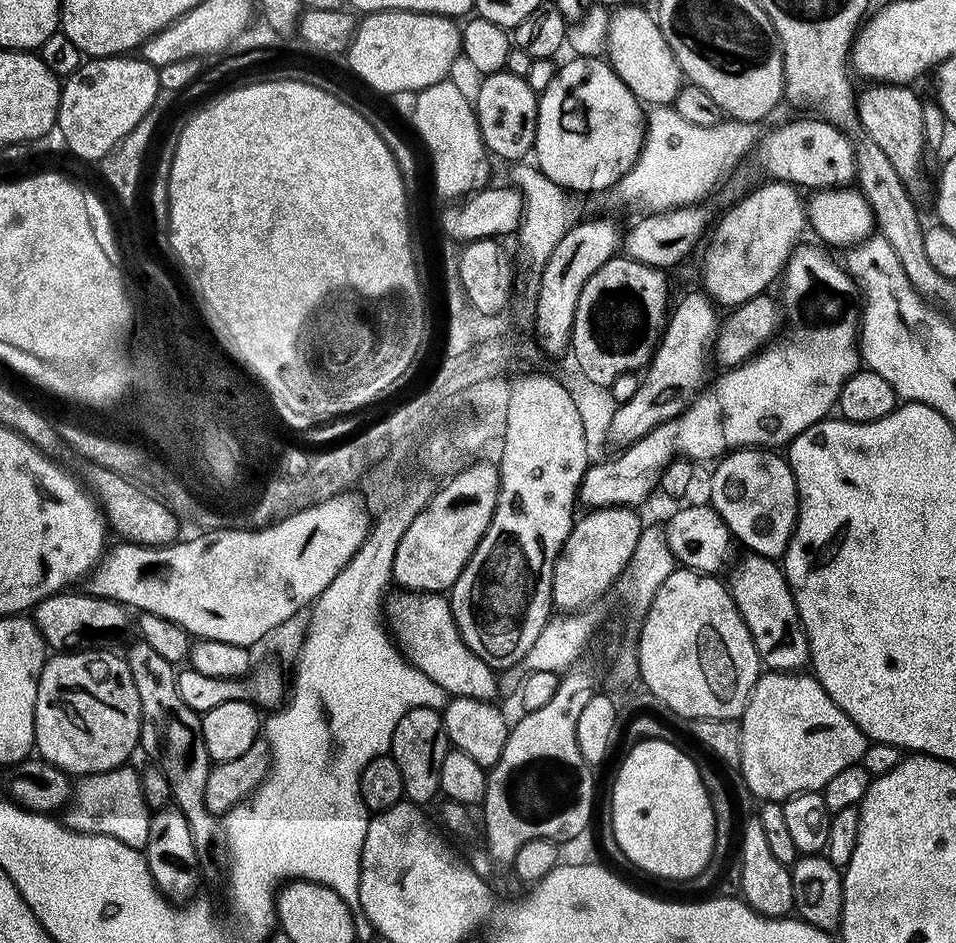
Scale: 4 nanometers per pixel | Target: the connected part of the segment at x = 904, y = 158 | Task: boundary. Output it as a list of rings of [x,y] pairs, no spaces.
[[[872,82],[867,85],[865,92],[858,96],[858,111],[860,126],[864,128],[868,138],[873,139],[879,149],[890,158],[898,178],[904,183],[909,193],[917,194],[927,186],[924,177],[924,124],[923,106],[925,101],[919,99],[911,91],[911,87],[902,84],[882,84]]]

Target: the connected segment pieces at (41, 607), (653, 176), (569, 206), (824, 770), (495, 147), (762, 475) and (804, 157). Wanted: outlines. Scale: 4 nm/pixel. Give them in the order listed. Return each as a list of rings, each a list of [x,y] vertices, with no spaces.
[[[65,590],[46,596],[36,603],[34,619],[36,629],[42,634],[44,643],[57,653],[92,650],[97,646],[108,646],[128,628],[129,609],[114,600],[103,600],[90,596],[83,590]]]
[[[659,106],[649,111],[645,123],[644,145],[638,159],[614,188],[626,202],[640,204],[643,215],[689,207],[704,197],[749,150],[755,147],[760,133],[755,123],[726,118],[714,126],[691,125],[678,116],[675,107]]]
[[[522,162],[511,168],[513,169],[510,172],[509,181],[521,190],[522,197],[524,197],[524,208],[518,230],[522,252],[528,258],[545,260],[552,254],[554,246],[564,234],[580,220],[576,204],[572,200],[574,198],[556,182],[551,182],[550,178],[546,178],[540,168],[533,163]]]
[[[804,672],[761,673],[739,721],[742,758],[738,772],[762,802],[783,802],[798,793],[821,791],[839,771],[861,763],[870,743],[816,678]]]
[[[507,70],[502,72],[489,72],[483,77],[478,100],[474,103],[478,126],[481,130],[481,137],[487,151],[493,157],[500,160],[510,160],[509,162],[520,162],[525,159],[535,149],[536,127],[538,126],[538,106],[540,98],[537,89],[532,89],[528,85],[529,81],[518,74],[510,74]]]
[[[739,447],[725,455],[712,472],[707,499],[733,537],[748,547],[745,549],[749,553],[779,561],[796,529],[798,497],[796,479],[787,459],[771,454],[763,447]]]
[[[823,118],[794,120],[773,130],[759,141],[756,160],[769,181],[780,181],[809,190],[848,186],[856,174],[852,142],[845,133]]]

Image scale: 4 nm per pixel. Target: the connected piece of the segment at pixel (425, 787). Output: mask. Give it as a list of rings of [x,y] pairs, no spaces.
[[[412,708],[395,727],[390,754],[402,774],[405,799],[417,806],[424,806],[439,793],[442,759],[449,748],[443,715],[435,708]]]

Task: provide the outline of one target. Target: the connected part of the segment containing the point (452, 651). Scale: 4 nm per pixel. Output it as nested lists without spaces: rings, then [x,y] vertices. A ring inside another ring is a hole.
[[[407,590],[401,591],[399,594],[401,596],[393,598],[392,605],[390,605],[390,600],[386,612],[387,615],[388,612],[392,615],[391,635],[408,663],[418,670],[422,670],[422,674],[426,674],[426,678],[438,682],[438,686],[442,686],[442,690],[446,690],[449,697],[469,696],[489,702],[495,701],[497,699],[495,697],[497,673],[489,664],[482,662],[482,658],[478,658],[478,654],[474,654],[474,650],[470,650],[470,646],[466,646],[466,642],[454,622],[451,603],[440,594],[417,594]]]

